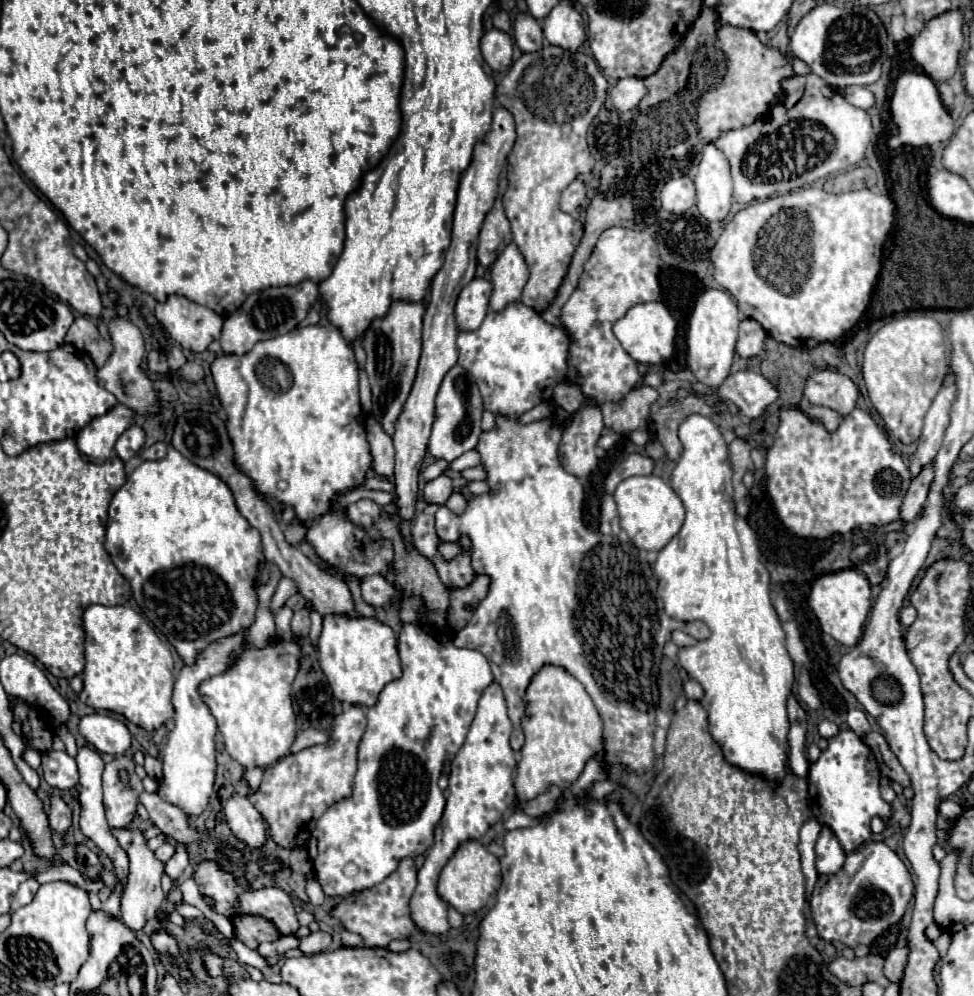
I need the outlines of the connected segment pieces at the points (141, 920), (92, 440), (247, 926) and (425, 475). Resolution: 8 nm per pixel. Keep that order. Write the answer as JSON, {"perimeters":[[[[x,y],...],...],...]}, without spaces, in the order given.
{"perimeters":[[[[111,828],[111,834],[115,836],[115,840],[119,842],[119,846],[127,852],[129,856],[129,878],[127,878],[127,886],[123,892],[123,900],[121,900],[121,920],[127,928],[131,928],[133,932],[139,932],[159,910],[161,902],[165,900],[165,894],[161,890],[161,876],[163,876],[163,862],[159,862],[153,852],[145,846],[145,838],[139,830],[117,830]]],[[[117,404],[107,414],[91,420],[77,434],[77,448],[93,464],[103,464],[115,450],[117,438],[131,426],[133,412],[123,404]]],[[[249,914],[235,916],[233,926],[235,926],[235,936],[251,950],[255,950],[265,940],[273,942],[281,938],[281,932],[275,928],[275,924],[271,924],[261,916],[249,916]]],[[[435,460],[431,466],[427,466],[427,468],[421,472],[421,478],[423,478],[425,482],[429,482],[429,480],[437,478],[443,470],[447,470],[447,462],[445,462],[445,460]]]]}

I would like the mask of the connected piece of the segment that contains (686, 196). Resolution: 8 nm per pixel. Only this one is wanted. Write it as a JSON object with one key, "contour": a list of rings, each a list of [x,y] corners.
{"contour":[[[689,176],[669,180],[661,190],[661,204],[667,212],[681,216],[695,204],[695,186]]]}

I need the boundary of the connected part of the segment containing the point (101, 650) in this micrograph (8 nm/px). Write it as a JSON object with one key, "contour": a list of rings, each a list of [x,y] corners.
{"contour":[[[89,606],[83,612],[85,670],[81,702],[95,710],[109,710],[125,716],[143,730],[157,730],[173,718],[173,656],[153,628],[125,606]]]}

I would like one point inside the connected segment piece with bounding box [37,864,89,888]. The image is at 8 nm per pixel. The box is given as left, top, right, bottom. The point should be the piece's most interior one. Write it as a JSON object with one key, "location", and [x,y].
{"location":[59,872]}

